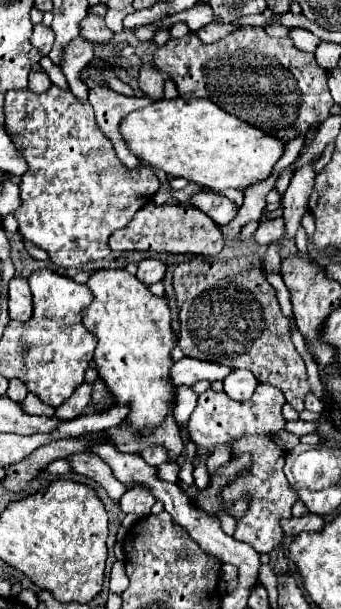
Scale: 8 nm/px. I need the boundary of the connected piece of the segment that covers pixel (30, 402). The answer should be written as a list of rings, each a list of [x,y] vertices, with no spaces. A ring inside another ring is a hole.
[[[27,394],[27,398],[23,400],[23,408],[25,410],[29,410],[31,414],[43,414],[43,416],[55,416],[55,408],[53,406],[47,406],[47,404],[43,404],[41,400],[39,400],[39,396],[37,394]]]

